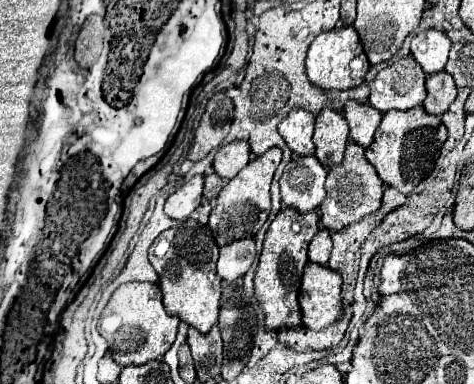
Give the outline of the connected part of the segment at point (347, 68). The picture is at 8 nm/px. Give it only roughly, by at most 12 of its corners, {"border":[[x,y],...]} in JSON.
{"border":[[353,25],[323,31],[307,51],[321,89],[365,81],[369,61]]}

